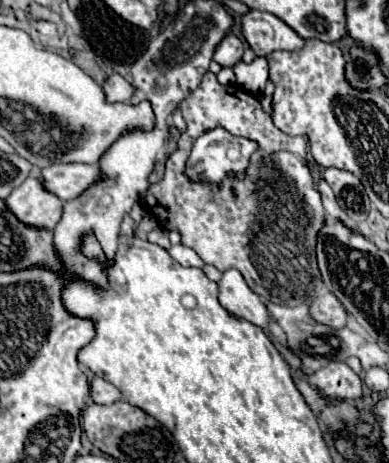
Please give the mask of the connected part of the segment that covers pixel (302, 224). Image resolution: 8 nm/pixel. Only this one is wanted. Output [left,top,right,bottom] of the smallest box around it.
[144,71,326,307]

